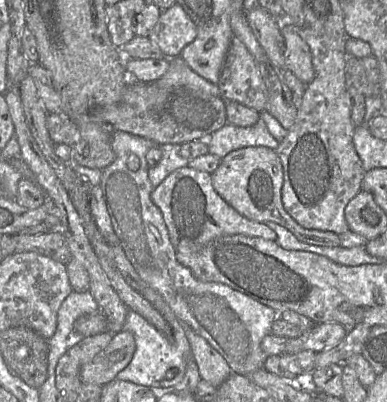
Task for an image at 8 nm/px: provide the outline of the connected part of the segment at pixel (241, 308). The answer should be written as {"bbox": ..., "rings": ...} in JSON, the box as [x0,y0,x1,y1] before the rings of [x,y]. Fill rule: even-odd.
{"bbox":[72,129,278,376],"rings":[[[112,129],[111,147],[116,157],[109,166],[102,171],[74,163],[72,163],[72,166],[85,180],[89,190],[91,186],[101,186],[113,229],[119,238],[126,257],[139,276],[163,297],[184,326],[191,328],[198,335],[205,338],[224,357],[232,373],[249,376],[256,370],[264,368],[267,355],[262,350],[261,342],[265,336],[271,334],[272,324],[278,317],[278,312],[225,284],[201,281],[192,274],[190,269],[178,262],[176,250],[171,243],[163,215],[151,199],[154,188],[148,177],[150,167],[146,155],[147,151],[154,145],[150,140],[143,137]],[[130,155],[137,156],[139,160],[139,168],[135,171],[128,167]]]}

